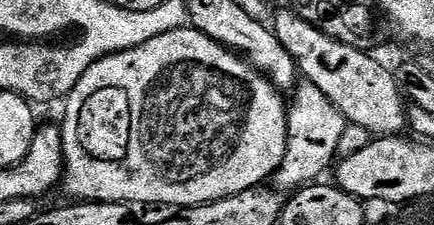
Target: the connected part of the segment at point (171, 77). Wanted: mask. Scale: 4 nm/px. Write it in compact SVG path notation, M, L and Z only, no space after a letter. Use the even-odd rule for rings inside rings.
M190 25L171 29L171 33L161 33L143 41L135 49L120 51L97 59L79 77L75 89L64 100L65 120L59 123L61 129L61 157L63 160L63 188L73 201L90 203L151 203L163 207L198 207L200 203L214 203L216 199L226 199L244 191L251 191L262 186L264 179L272 180L281 168L281 162L289 140L289 117L287 103L282 92L252 63L246 61L236 51L230 51L222 43L207 37L196 27Z

